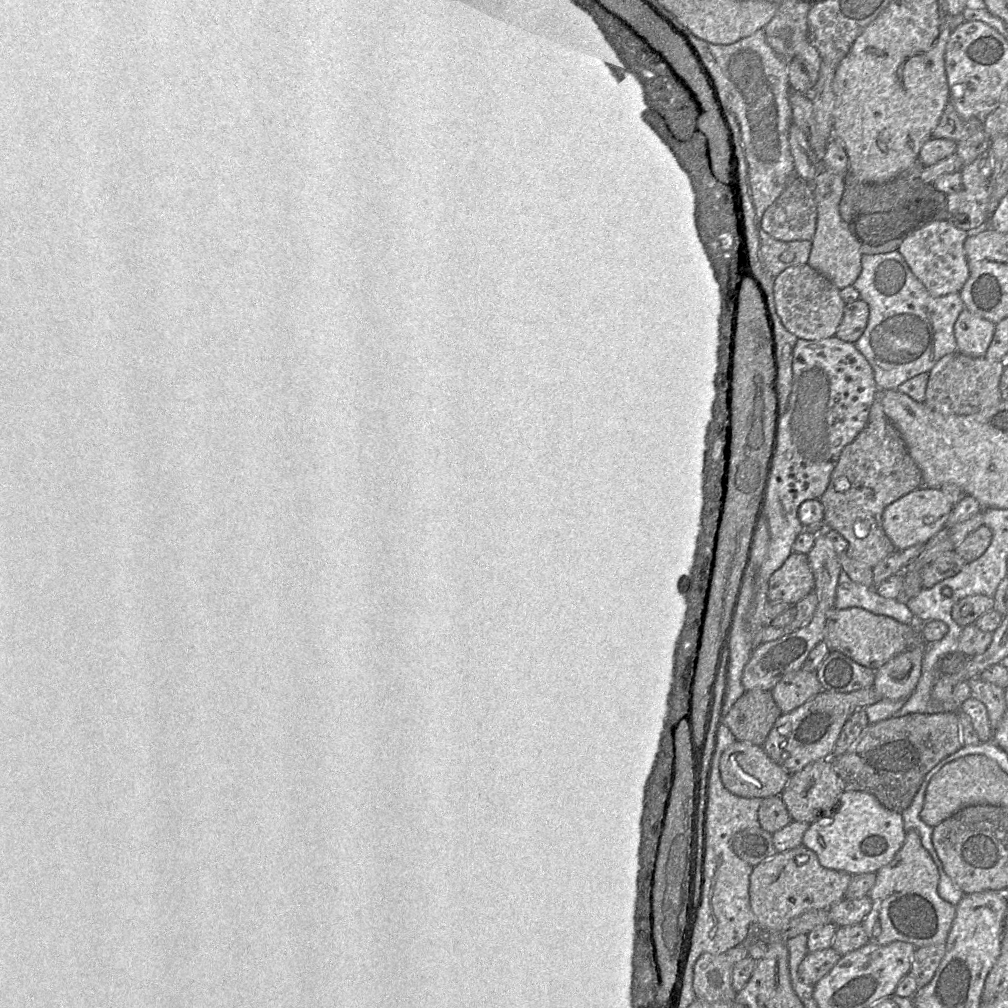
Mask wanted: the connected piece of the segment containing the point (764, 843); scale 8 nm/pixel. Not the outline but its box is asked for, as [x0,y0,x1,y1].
[730,826,777,867]

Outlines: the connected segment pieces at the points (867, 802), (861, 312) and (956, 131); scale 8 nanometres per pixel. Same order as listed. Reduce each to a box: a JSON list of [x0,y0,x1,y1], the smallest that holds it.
[[802,791,905,875],[835,299,869,343],[932,102,983,142]]

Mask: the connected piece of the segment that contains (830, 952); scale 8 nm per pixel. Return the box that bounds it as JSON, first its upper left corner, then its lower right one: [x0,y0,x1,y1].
[798,947,840,985]

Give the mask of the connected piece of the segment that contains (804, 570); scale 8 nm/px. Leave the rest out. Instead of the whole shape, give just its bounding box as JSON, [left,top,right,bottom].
[768,552,814,604]

